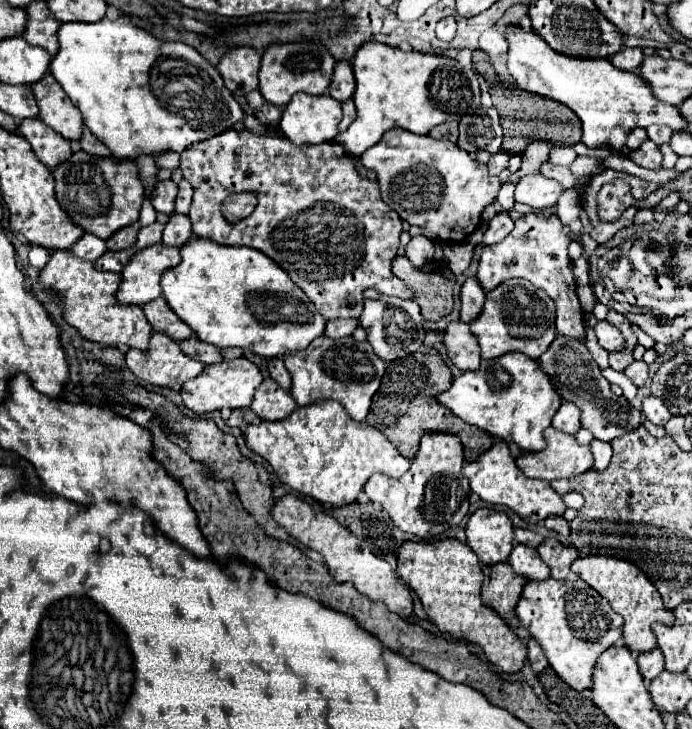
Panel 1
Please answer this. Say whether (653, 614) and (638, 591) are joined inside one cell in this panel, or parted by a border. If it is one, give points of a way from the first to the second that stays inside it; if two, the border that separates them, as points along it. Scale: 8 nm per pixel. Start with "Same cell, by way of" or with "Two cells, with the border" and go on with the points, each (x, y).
Same cell, by way of (643, 589)

